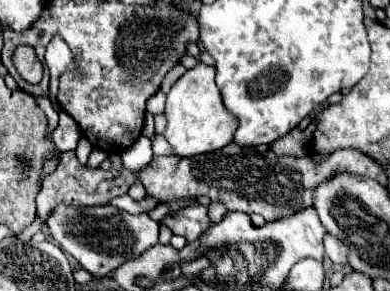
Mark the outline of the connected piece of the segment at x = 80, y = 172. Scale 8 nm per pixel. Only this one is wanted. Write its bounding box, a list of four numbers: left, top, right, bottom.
[36,151,136,227]

